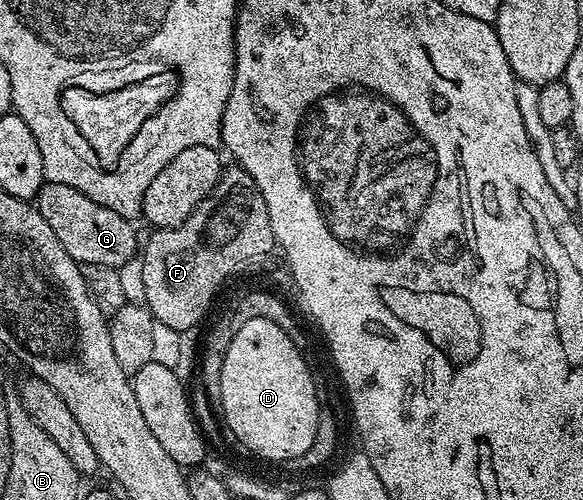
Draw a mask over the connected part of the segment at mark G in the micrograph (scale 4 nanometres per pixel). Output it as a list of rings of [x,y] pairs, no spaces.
[[[45,181],[35,197],[34,205],[38,213],[42,213],[42,221],[54,229],[54,237],[58,237],[62,249],[66,249],[75,263],[119,269],[137,254],[138,239],[136,243],[133,220],[127,215],[114,213],[114,209],[98,205],[98,201],[90,201],[86,193],[78,193],[78,189],[70,185]]]

